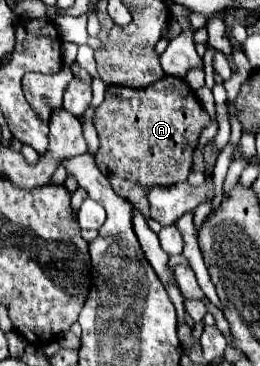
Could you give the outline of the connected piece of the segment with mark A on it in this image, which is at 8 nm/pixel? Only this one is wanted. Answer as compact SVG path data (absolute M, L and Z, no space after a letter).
M163 76L155 84L147 88L127 88L127 86L107 86L103 104L95 110L93 124L99 132L99 150L95 154L95 162L99 170L107 176L113 190L129 200L145 218L149 218L149 200L147 194L155 186L171 186L185 182L191 172L191 158L199 142L201 130L211 124L209 112L201 106L195 92L183 78Z

